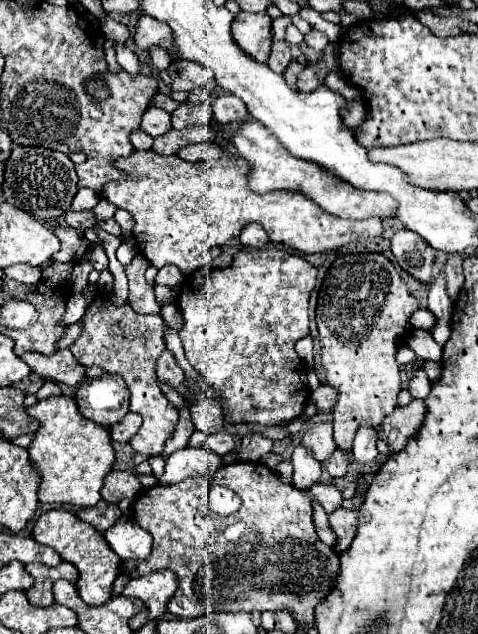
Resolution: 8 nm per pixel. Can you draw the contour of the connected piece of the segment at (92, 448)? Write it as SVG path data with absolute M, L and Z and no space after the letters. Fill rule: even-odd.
M59 394L39 400L27 408L29 416L41 422L35 440L29 444L29 456L41 472L39 502L45 504L75 504L81 508L95 506L101 500L101 486L115 462L109 428L101 426L79 412L73 396Z

